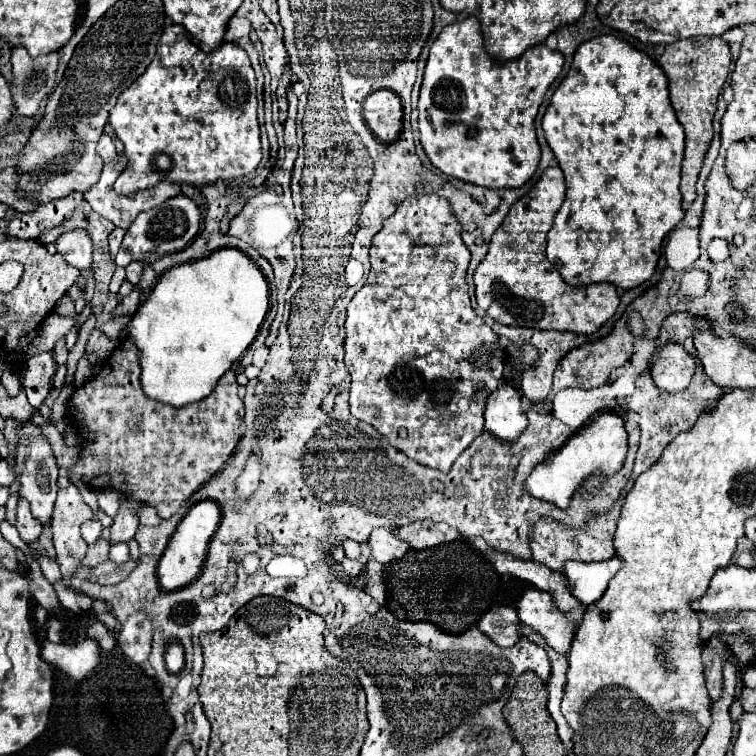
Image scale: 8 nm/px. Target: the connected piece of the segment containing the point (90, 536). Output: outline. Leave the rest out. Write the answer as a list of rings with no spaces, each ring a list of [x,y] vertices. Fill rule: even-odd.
[[[94,518],[90,522],[84,522],[82,524],[82,538],[88,542],[88,544],[94,544],[102,534],[102,524]]]

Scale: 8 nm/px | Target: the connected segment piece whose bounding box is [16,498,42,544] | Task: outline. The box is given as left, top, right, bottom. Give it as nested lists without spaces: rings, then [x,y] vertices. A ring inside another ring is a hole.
[[[24,498],[18,500],[18,520],[16,520],[16,528],[22,536],[22,540],[26,544],[34,542],[38,538],[38,534],[42,532],[42,526],[36,522],[36,518],[30,514],[30,506]]]

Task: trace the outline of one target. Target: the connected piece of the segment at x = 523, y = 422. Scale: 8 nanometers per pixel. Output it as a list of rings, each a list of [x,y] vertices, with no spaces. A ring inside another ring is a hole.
[[[500,384],[488,398],[484,410],[486,432],[500,440],[516,440],[528,426],[526,412],[522,408],[522,394],[510,386]]]

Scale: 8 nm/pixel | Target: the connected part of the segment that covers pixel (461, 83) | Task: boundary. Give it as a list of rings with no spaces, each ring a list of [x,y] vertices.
[[[468,16],[462,22],[446,26],[430,46],[430,56],[426,60],[418,102],[420,140],[432,166],[442,170],[446,176],[494,190],[520,188],[524,182],[528,182],[540,162],[540,146],[536,140],[534,118],[544,100],[546,90],[558,78],[562,64],[564,56],[544,44],[528,48],[518,60],[498,62],[488,56],[484,48],[482,30],[476,16]]]

